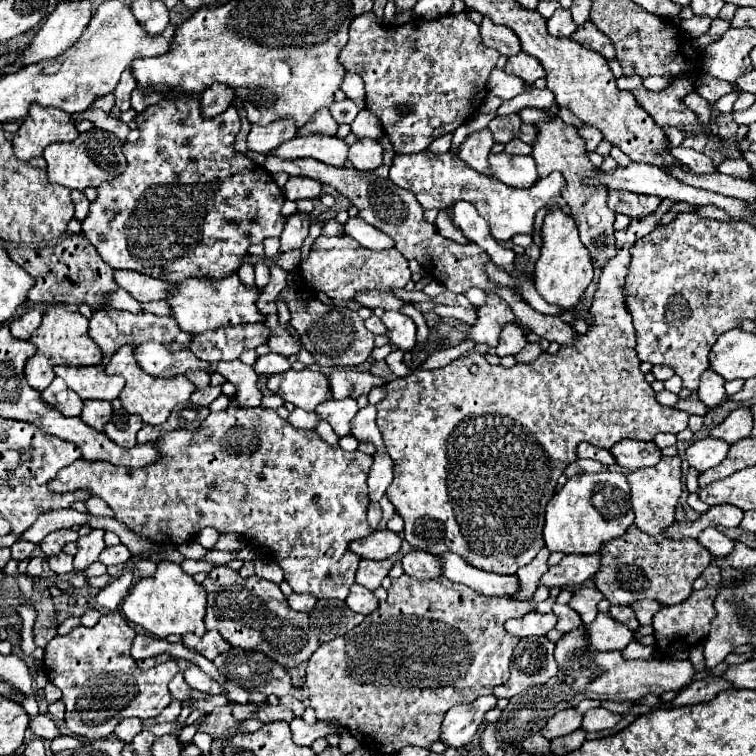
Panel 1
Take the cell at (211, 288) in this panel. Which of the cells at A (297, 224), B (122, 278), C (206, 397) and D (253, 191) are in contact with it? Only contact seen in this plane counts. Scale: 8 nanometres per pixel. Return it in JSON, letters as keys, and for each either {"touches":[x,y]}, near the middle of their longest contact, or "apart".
{"A":"apart","B":{"touches":[168,291]},"C":"apart","D":{"touches":[205,277]}}

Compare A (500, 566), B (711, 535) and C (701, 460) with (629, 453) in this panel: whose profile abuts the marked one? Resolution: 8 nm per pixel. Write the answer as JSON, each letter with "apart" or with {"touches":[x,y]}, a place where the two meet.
{"A":{"touches":[630,438]},"B":"apart","C":"apart"}

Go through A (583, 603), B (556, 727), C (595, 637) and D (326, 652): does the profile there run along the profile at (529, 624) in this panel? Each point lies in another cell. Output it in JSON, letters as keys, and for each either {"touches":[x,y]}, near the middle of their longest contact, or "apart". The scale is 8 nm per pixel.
{"A":"apart","B":"apart","C":"apart","D":{"touches":[511,618]}}

